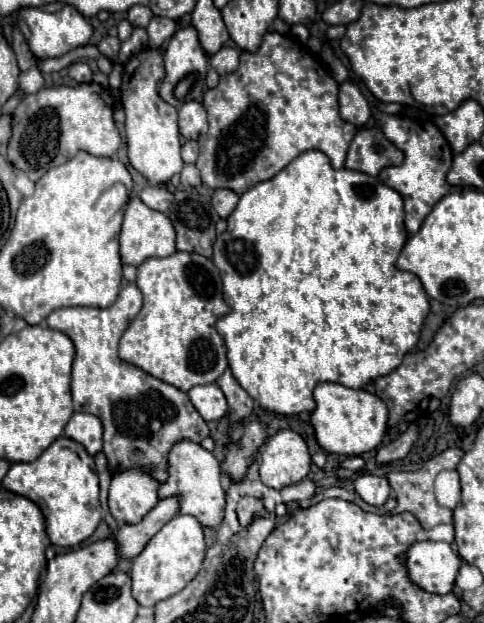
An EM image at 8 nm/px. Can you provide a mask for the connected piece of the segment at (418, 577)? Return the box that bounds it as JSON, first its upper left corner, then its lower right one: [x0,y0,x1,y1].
[408,541,462,593]

